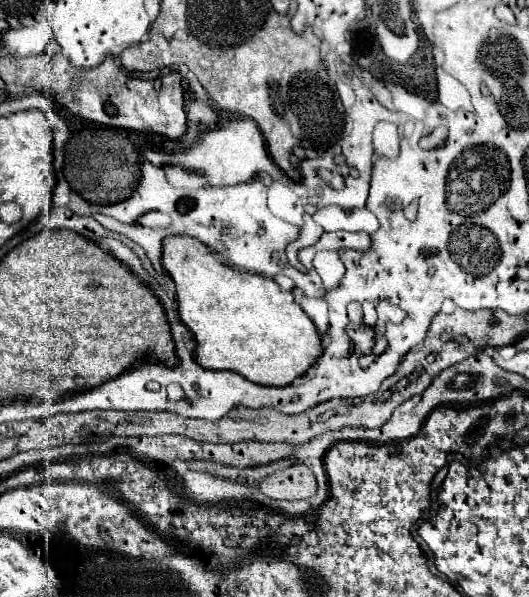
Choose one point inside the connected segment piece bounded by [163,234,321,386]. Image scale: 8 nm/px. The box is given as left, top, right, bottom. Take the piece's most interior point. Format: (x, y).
(245, 323)

